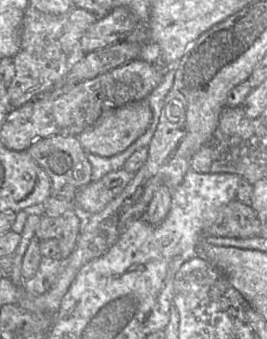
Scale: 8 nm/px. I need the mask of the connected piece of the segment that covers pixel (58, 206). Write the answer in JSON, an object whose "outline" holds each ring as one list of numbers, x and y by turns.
{"outline":[[53,135,43,138,35,141,26,152,47,173,51,181,51,194,40,206,42,214,59,217,68,210,75,210,77,191,92,181,92,166,77,136]]}

